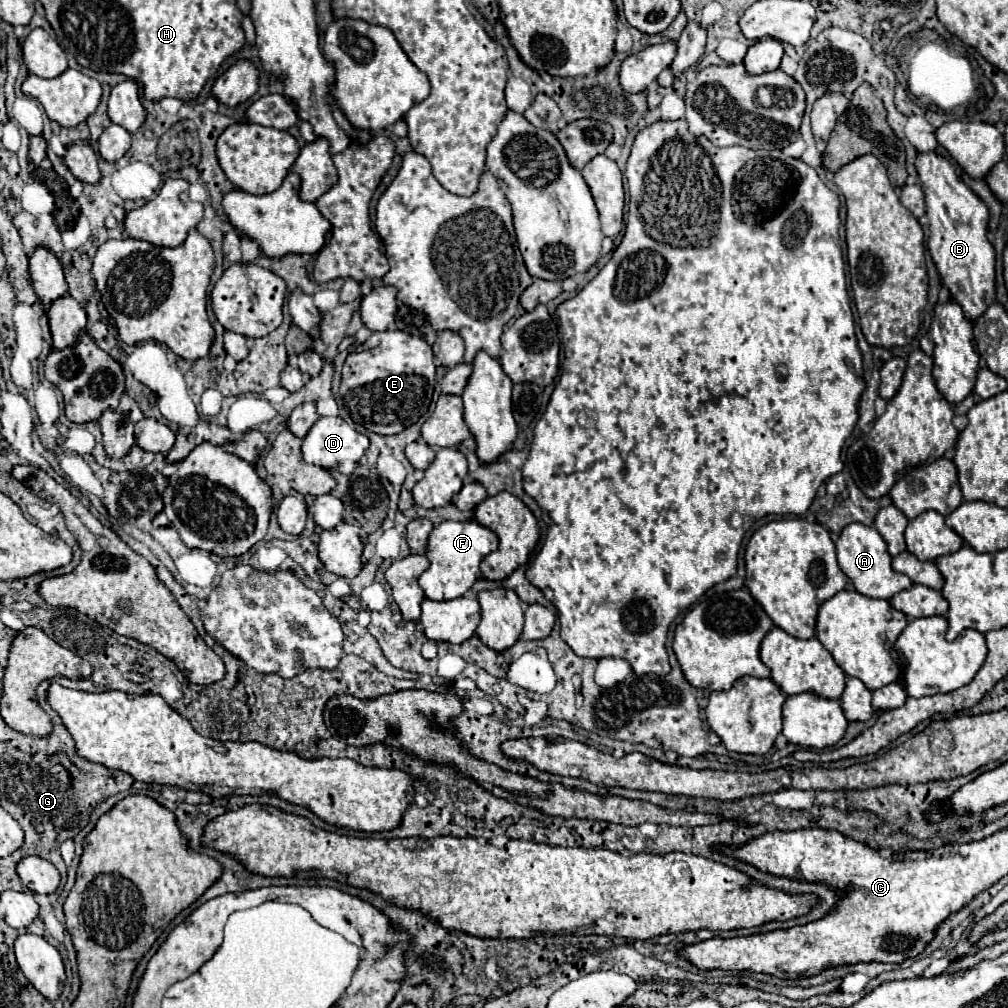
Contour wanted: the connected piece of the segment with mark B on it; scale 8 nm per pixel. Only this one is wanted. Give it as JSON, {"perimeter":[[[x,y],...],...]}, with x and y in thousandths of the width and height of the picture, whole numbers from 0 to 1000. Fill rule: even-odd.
{"perimeter":[[[919,151],[913,153],[909,159],[909,169],[913,175],[913,185],[919,194],[919,214],[923,218],[923,232],[921,232],[921,246],[925,252],[925,258],[929,260],[929,266],[933,270],[935,282],[940,286],[944,298],[952,302],[956,313],[960,317],[972,315],[980,304],[986,302],[988,298],[988,286],[986,286],[986,260],[988,260],[988,250],[984,242],[980,240],[980,206],[978,202],[950,177],[946,165],[931,155],[929,151]]]}

